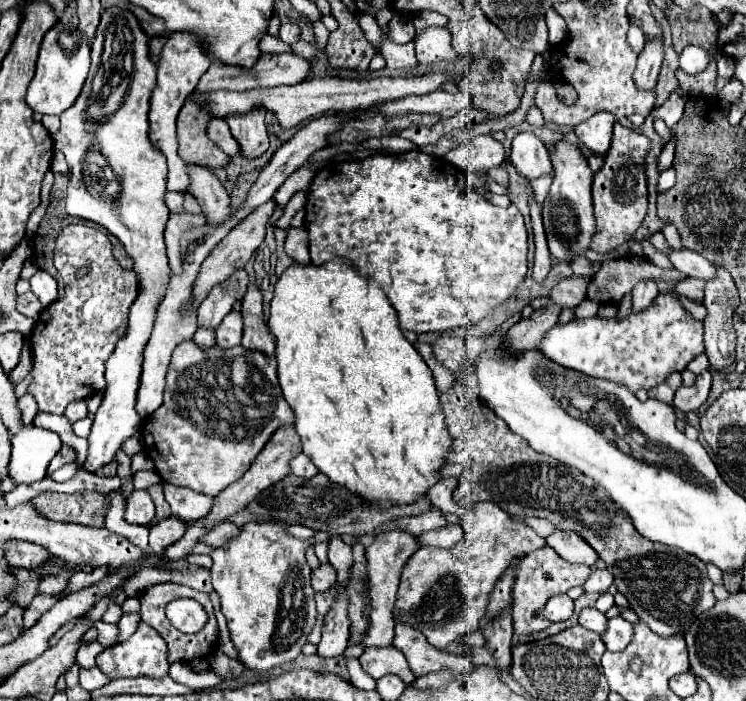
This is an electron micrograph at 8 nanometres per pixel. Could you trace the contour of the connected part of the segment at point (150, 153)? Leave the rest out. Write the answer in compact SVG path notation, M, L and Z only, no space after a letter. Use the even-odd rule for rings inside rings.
M108 8L108 10L106 10L106 12L102 14L102 20L100 20L100 24L98 24L98 30L96 30L96 36L94 36L94 40L92 40L91 64L90 64L89 72L90 72L90 75L88 76L88 78L86 78L86 84L84 84L84 88L82 88L82 96L78 96L78 100L74 102L74 108L68 108L66 112L62 112L62 114L60 114L60 130L58 130L56 134L52 134L52 140L54 140L54 148L56 148L56 150L60 150L60 152L62 152L64 156L66 156L66 162L68 162L68 174L70 174L70 182L68 182L68 190L66 190L66 212L68 212L70 216L76 216L76 218L84 218L84 220L92 220L92 222L96 222L96 224L100 224L100 226L104 226L104 228L106 228L106 230L108 230L108 232L110 232L112 236L116 236L116 238L118 238L118 240L122 242L122 246L124 246L124 250L128 252L128 256L130 256L130 258L134 260L134 270L138 272L138 276L140 276L140 284L142 284L142 292L138 294L138 298L136 298L136 302L134 302L134 304L132 304L132 308L130 308L130 320L128 320L128 332L126 332L126 336L124 336L124 338L122 338L122 340L120 340L120 342L116 344L116 350L112 352L112 356L110 356L110 358L108 358L108 362L106 362L106 382L108 382L108 388L106 388L106 392L104 392L104 400L102 400L102 406L100 406L100 408L98 408L98 412L94 414L94 422L92 422L92 428L90 428L90 434L88 434L88 438L86 438L86 440L88 440L88 456L86 456L86 460L84 460L84 468L86 468L88 472L96 472L98 468L102 468L102 466L106 466L108 462L112 462L112 460L114 460L114 454L116 454L116 450L118 450L118 448L122 446L122 442L124 442L126 438L130 438L130 436L134 436L134 434L138 434L138 428L140 428L140 424L142 424L142 420L140 420L140 416L138 416L138 414L136 414L136 410L134 410L134 404L136 404L136 390L138 390L138 384L140 384L140 372L142 372L142 360L144 360L144 356L142 356L142 352L144 352L144 348L146 348L146 344L148 344L148 340L150 340L150 334L152 334L152 328L154 328L154 320L156 320L156 314L158 314L158 304L162 302L162 298L164 298L164 294L166 294L166 284L168 284L168 278L170 278L170 266L168 266L168 258L166 258L166 246L164 246L164 238L162 238L162 236L164 236L164 224L168 222L168 214L170 214L170 210L168 210L168 206L164 204L164 194L166 194L166 172L168 172L168 170L166 170L166 158L164 158L164 156L162 156L162 154L160 154L158 150L154 150L154 148L152 148L152 144L150 144L150 138L148 138L148 110L150 110L150 94L152 94L152 90L154 90L154 86L156 86L156 64L154 64L154 62L152 62L152 60L148 58L148 36L146 36L146 34L142 32L142 28L138 26L138 20L136 20L136 18L134 18L134 16L132 16L132 14L128 12L128 10L124 10L124 8ZM112 46L114 46L114 48L116 48L116 46L128 46L128 58L132 60L132 74L130 74L130 80L132 80L132 84L130 84L130 90L128 90L128 96L126 96L126 100L124 100L124 104L120 106L120 110L118 110L116 114L112 114L112 116L108 116L108 118L106 118L106 120L104 120L102 124L98 124L98 122L90 122L90 120L86 120L86 108L88 108L88 102L86 102L86 100L88 100L88 94L90 94L90 84L92 84L92 78L94 78L94 74L96 74L96 70L98 70L98 66L100 66L100 64L102 64L102 60L104 60L104 54L106 54L106 48L112 48ZM88 146L94 146L94 148L98 148L98 150L100 150L100 152L104 154L104 158L108 160L108 164L110 168L113 169L114 173L116 174L116 178L118 178L118 180L120 181L120 190L118 190L118 192L114 192L114 194L106 194L106 192L94 192L94 184L88 184L88 186L90 186L90 192L92 192L92 194L98 194L100 198L94 198L94 196L92 196L92 194L88 192L88 188L86 188L86 184L84 184L84 176L82 176L82 170L80 170L80 168L82 168L82 160L84 160L84 156L86 156L86 148L88 148Z

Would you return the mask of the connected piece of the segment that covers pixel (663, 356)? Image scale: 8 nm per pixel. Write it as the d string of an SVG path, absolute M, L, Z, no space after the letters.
M658 294L654 298L654 304L642 312L630 310L628 316L624 318L584 318L584 320L570 320L564 326L554 326L546 338L538 346L550 360L556 364L574 368L578 372L584 372L592 378L600 380L610 380L616 384L626 386L630 392L636 392L640 388L650 390L664 382L672 372L682 372L692 358L704 352L704 340L702 340L702 322L696 320L680 302L678 296L674 294Z

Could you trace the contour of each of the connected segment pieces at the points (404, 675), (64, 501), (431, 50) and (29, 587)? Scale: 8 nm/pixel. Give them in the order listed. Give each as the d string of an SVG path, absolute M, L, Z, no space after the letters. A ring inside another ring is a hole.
M392 646L386 648L366 648L364 654L358 658L360 666L366 674L370 674L372 678L382 678L386 674L396 674L402 678L404 684L412 684L416 678L410 672L406 658L402 652L398 652Z
M40 492L30 500L30 504L48 520L100 528L106 510L106 496L98 492Z
M424 28L416 38L414 38L414 48L416 48L416 58L420 64L432 64L432 62L442 62L442 60L456 60L456 52L450 44L450 32L446 28Z
M15 568L12 573L17 579L16 588L10 592L8 600L12 600L16 606L26 608L30 604L30 600L36 596L36 588L38 588L38 576L34 576L34 572L26 570L26 568Z

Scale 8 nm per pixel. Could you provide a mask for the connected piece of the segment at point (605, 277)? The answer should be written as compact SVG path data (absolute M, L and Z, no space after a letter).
M626 256L620 260L604 262L600 272L592 278L588 284L586 300L596 304L608 304L608 302L620 302L624 294L632 292L634 284L640 280L668 280L668 282L680 282L686 276L682 276L678 270L662 270L648 262L646 258Z

